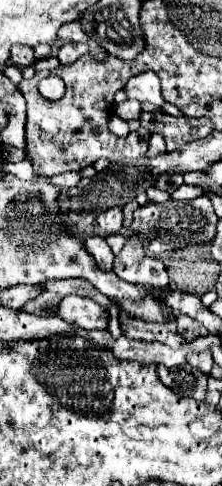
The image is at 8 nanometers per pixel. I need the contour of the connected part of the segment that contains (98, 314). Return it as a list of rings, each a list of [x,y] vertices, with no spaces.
[[[69,295],[59,303],[59,317],[63,317],[69,325],[93,331],[93,329],[107,329],[109,311],[97,305],[93,299],[83,299],[77,295]]]

